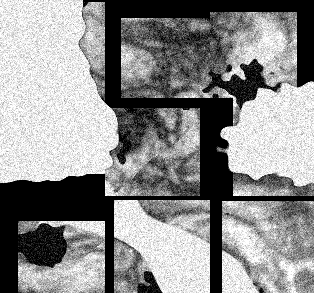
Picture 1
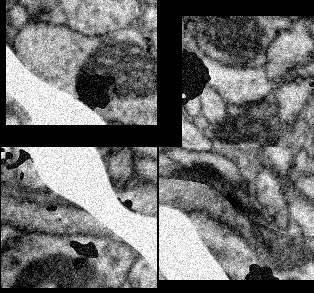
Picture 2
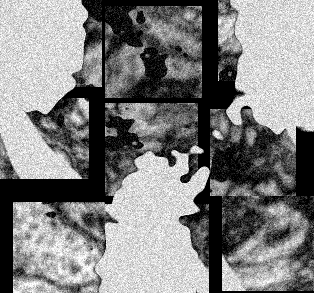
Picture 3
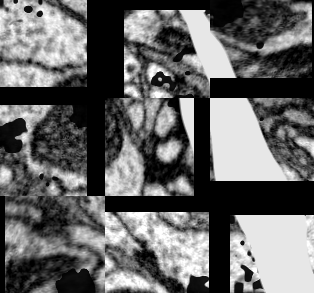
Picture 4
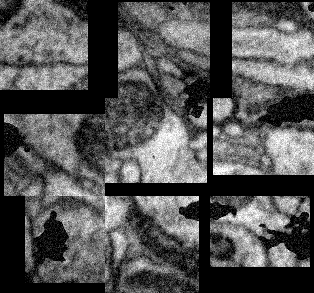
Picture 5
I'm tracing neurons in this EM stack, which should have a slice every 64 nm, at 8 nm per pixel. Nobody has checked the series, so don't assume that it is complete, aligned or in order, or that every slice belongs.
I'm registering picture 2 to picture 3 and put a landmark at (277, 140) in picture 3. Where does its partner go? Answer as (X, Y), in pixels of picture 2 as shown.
(267, 100)

